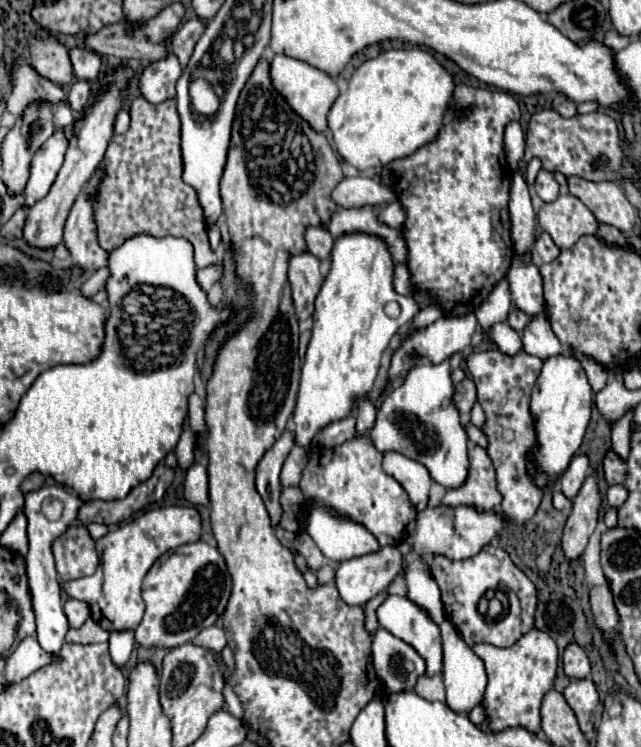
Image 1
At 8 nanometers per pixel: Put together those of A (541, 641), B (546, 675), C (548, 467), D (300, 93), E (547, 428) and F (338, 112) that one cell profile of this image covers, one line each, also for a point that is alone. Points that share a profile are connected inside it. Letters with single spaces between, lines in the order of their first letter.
A B
C E
D
F

